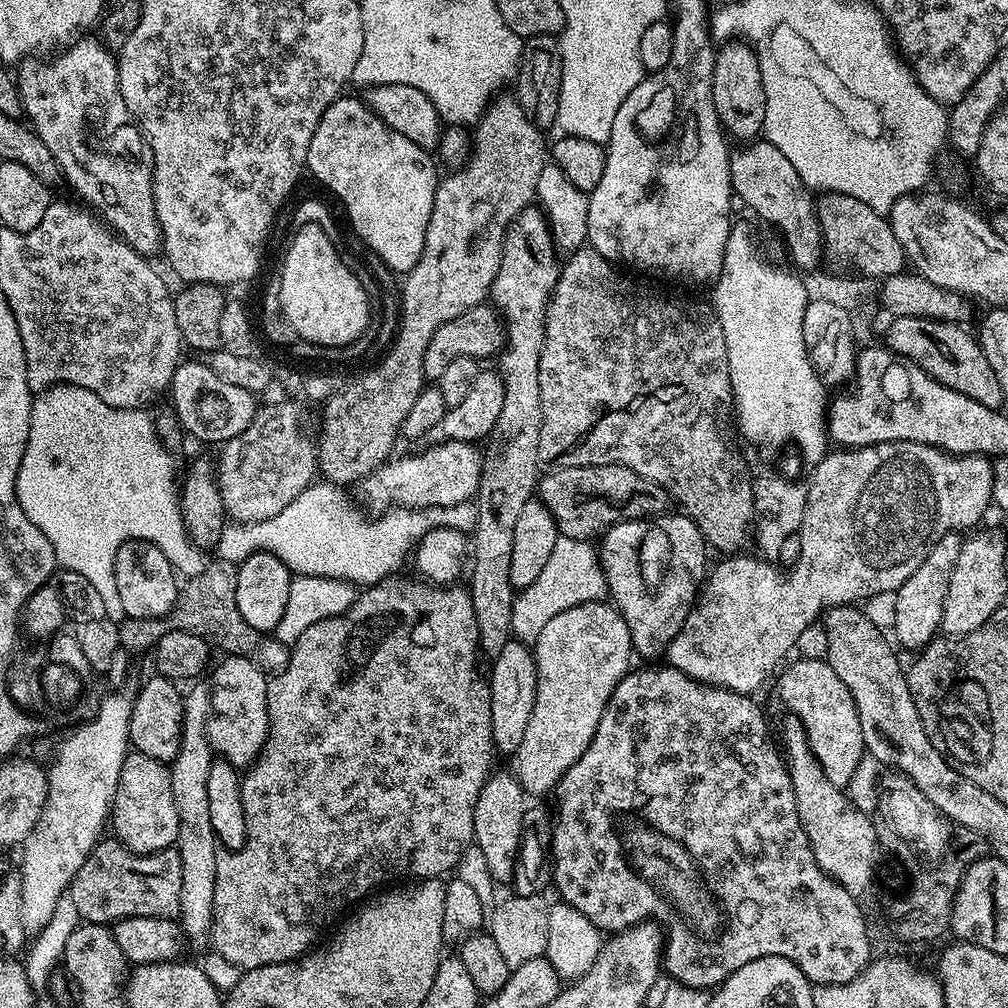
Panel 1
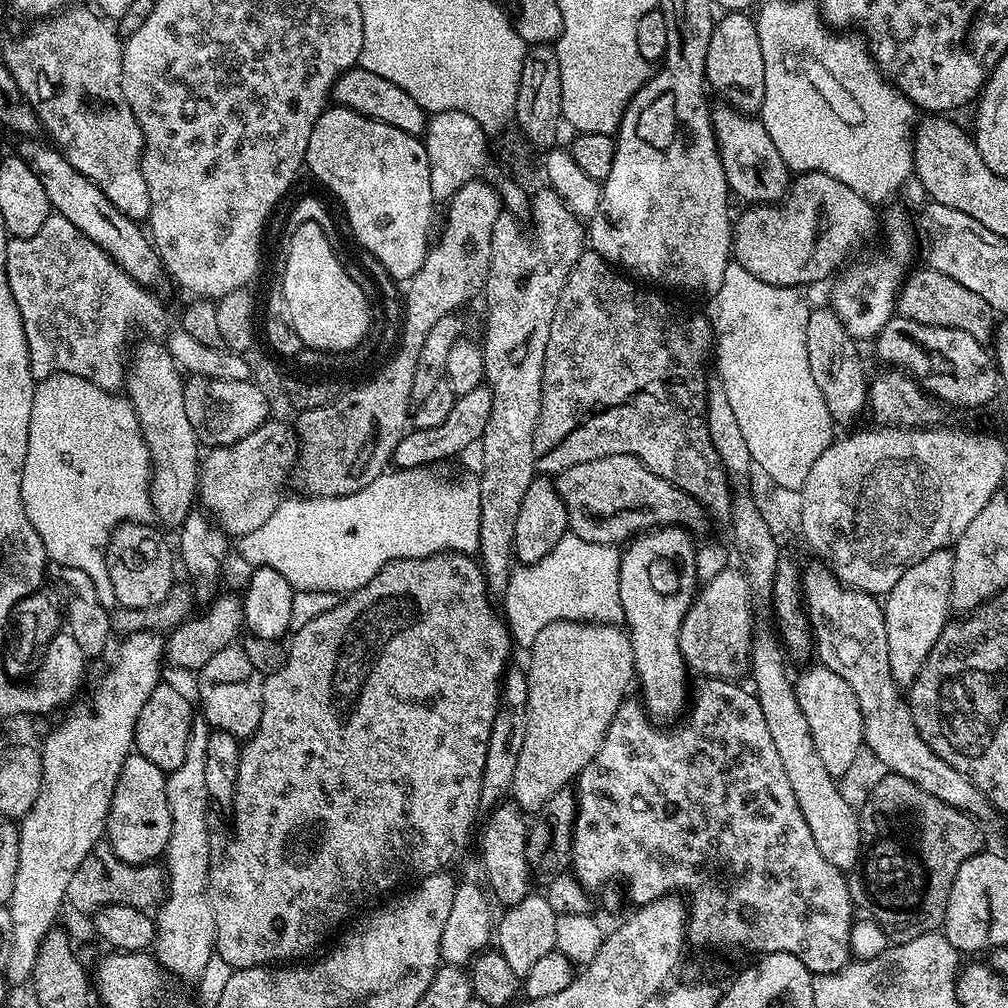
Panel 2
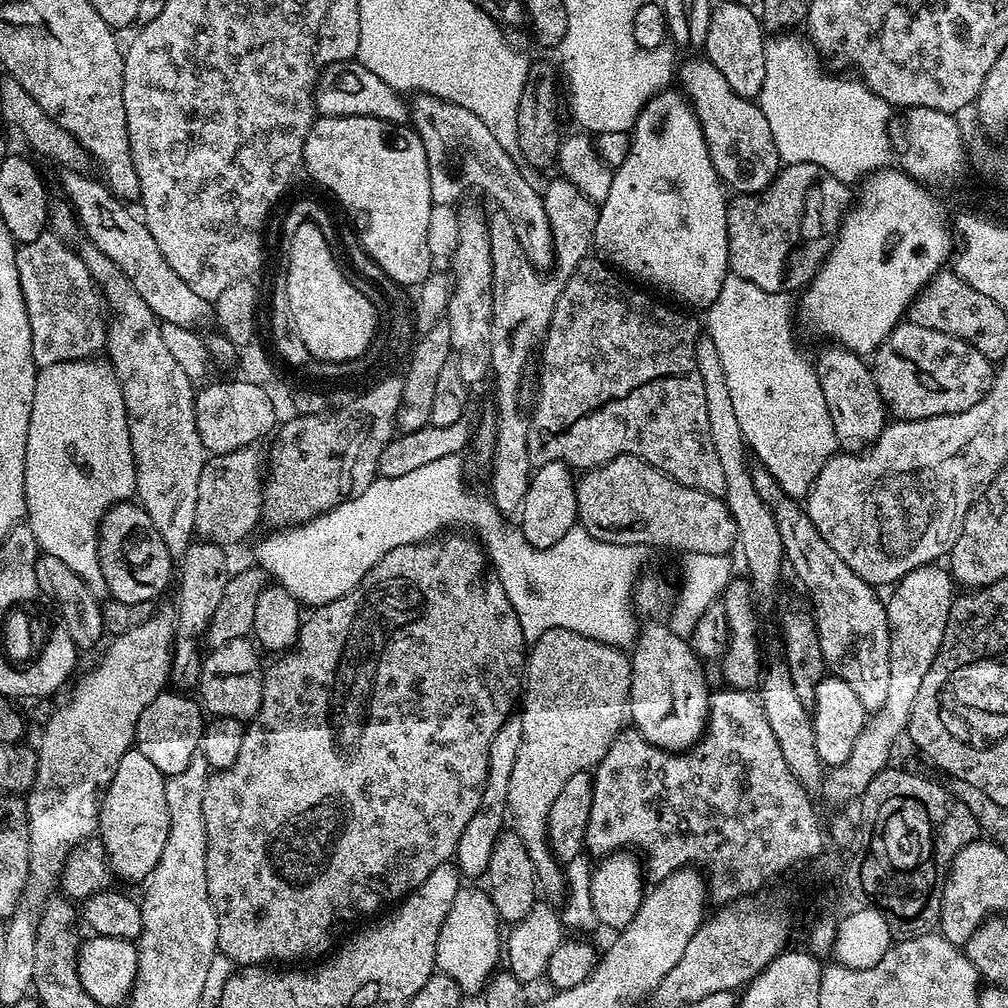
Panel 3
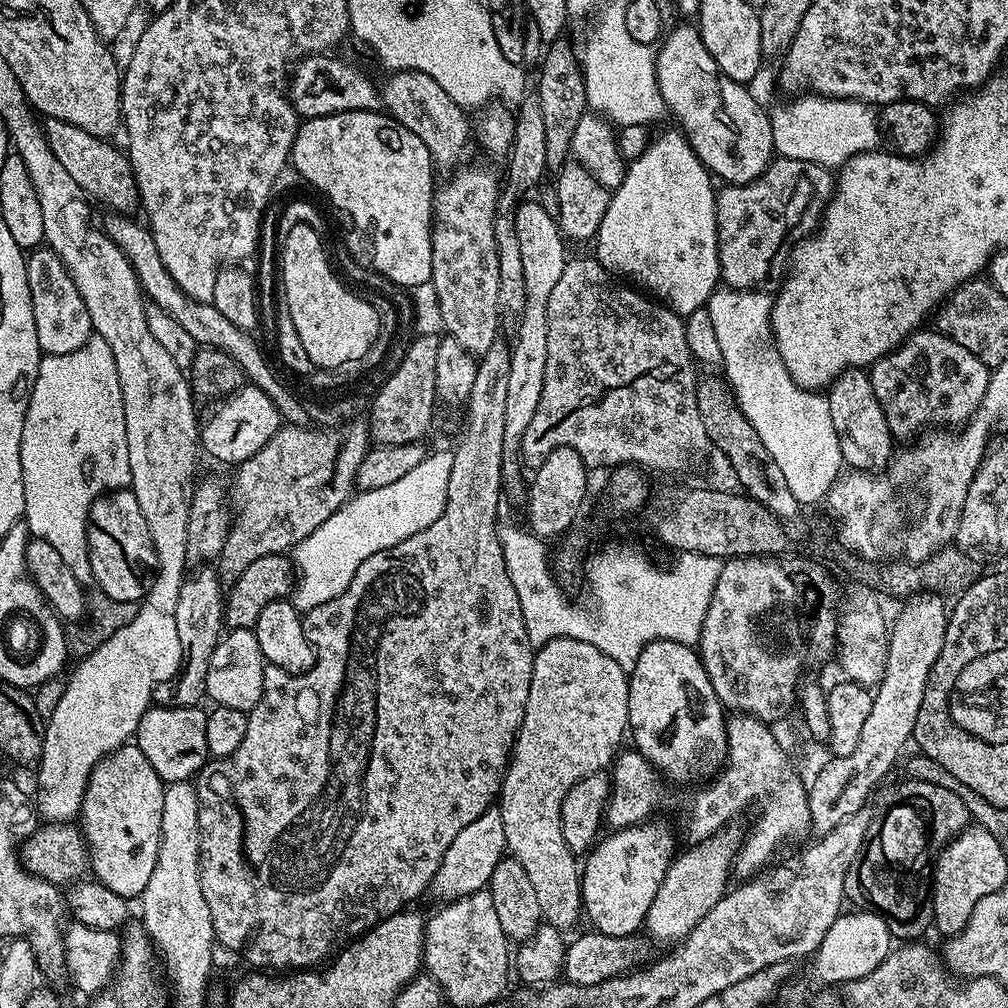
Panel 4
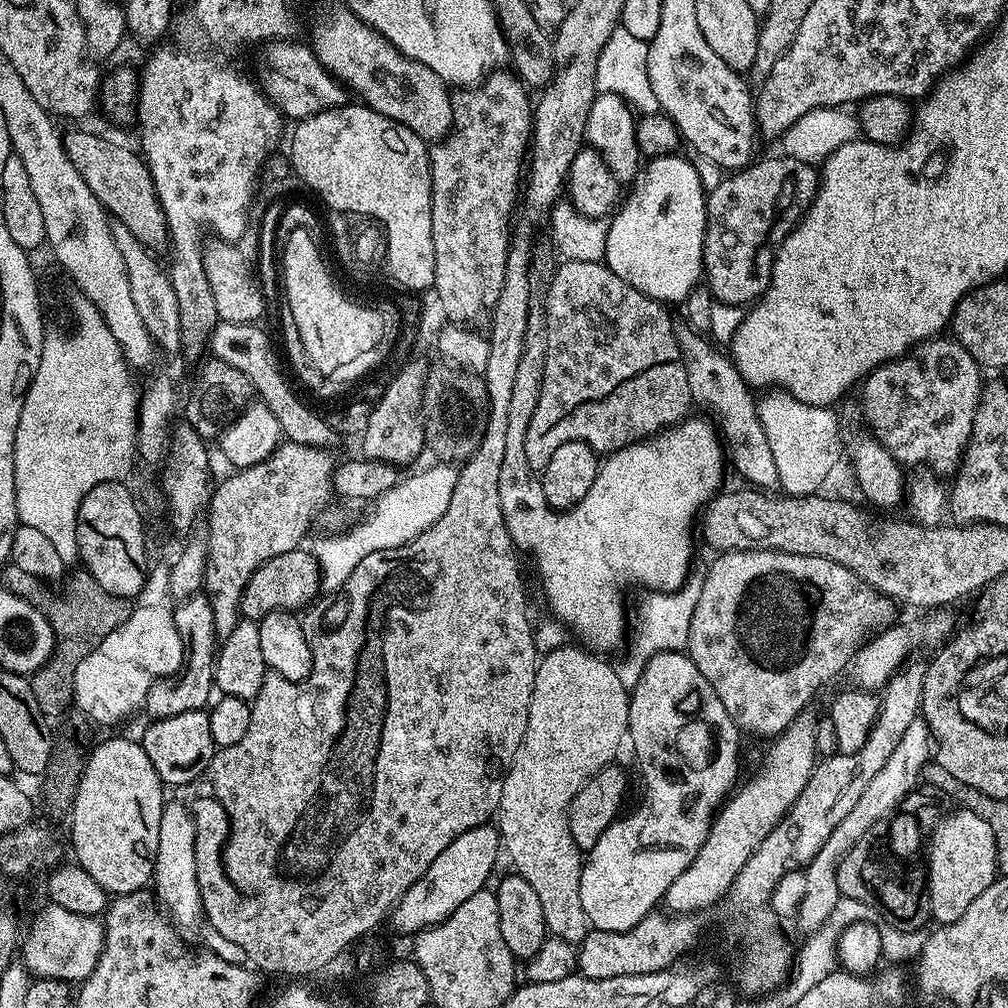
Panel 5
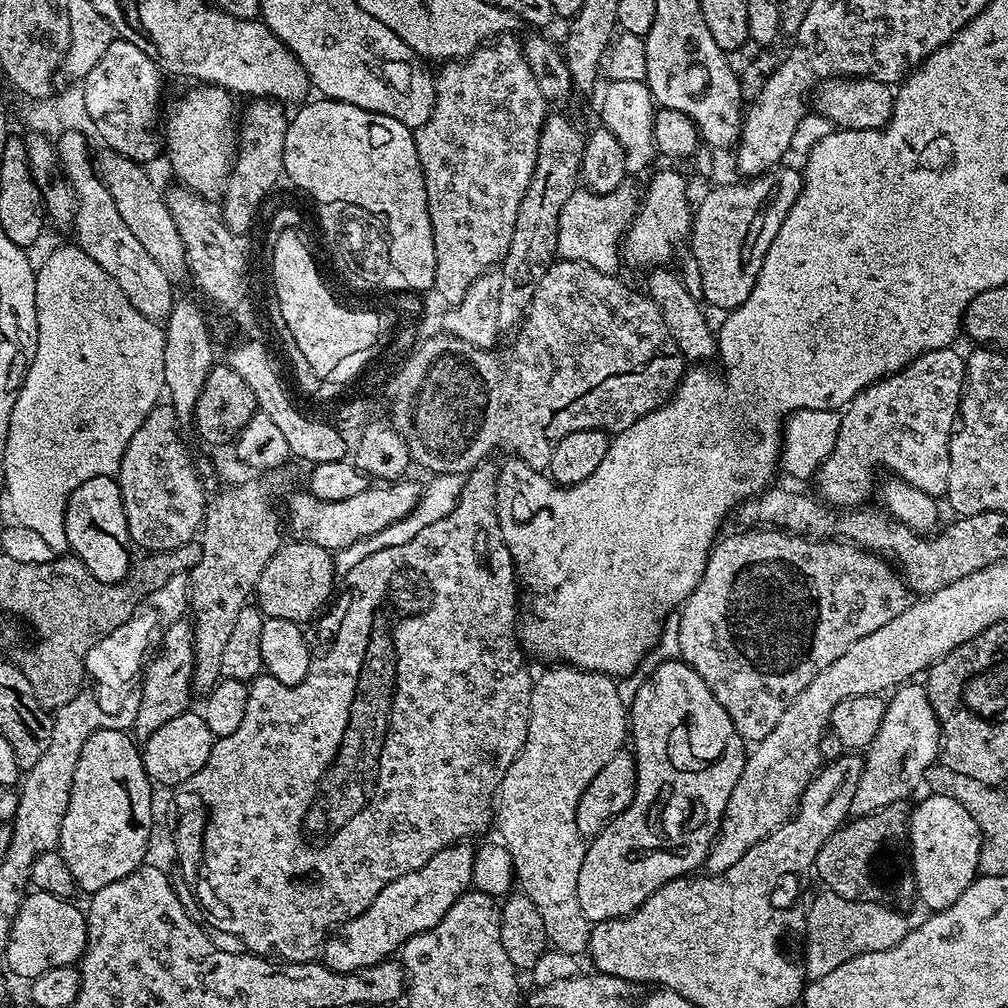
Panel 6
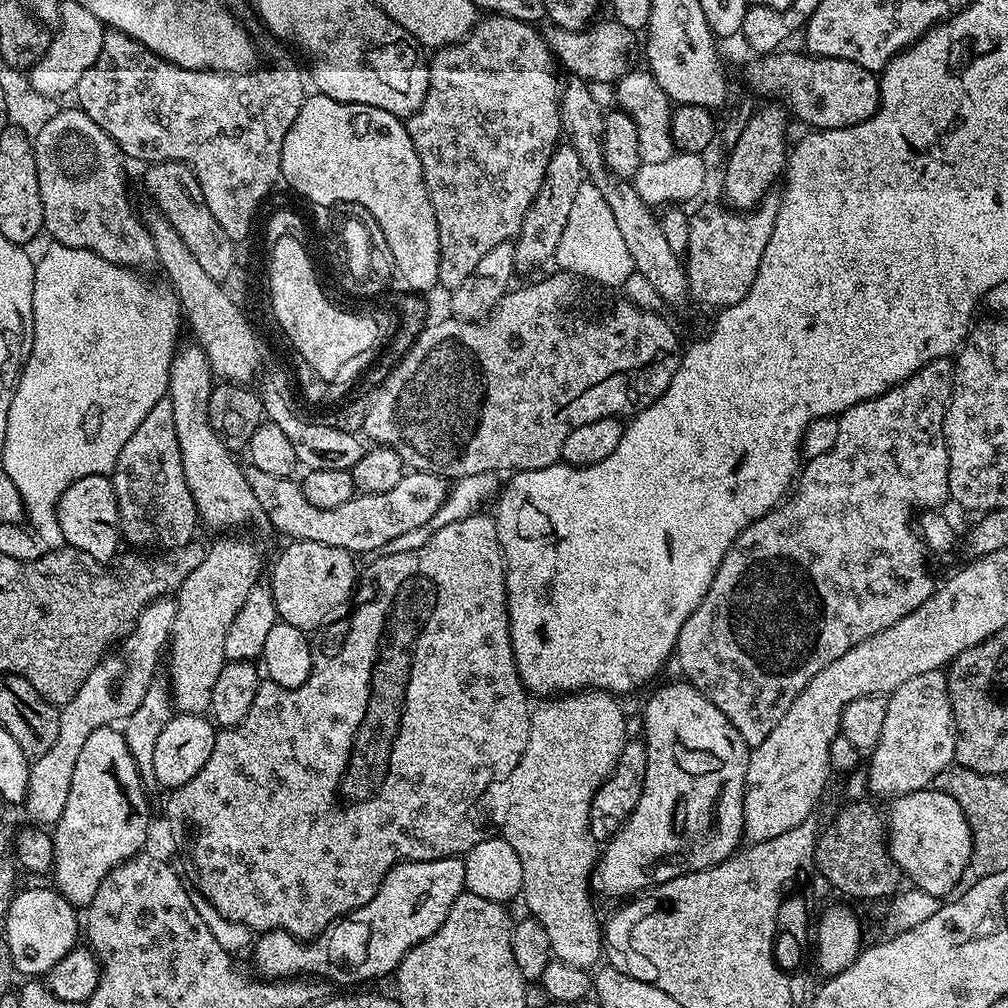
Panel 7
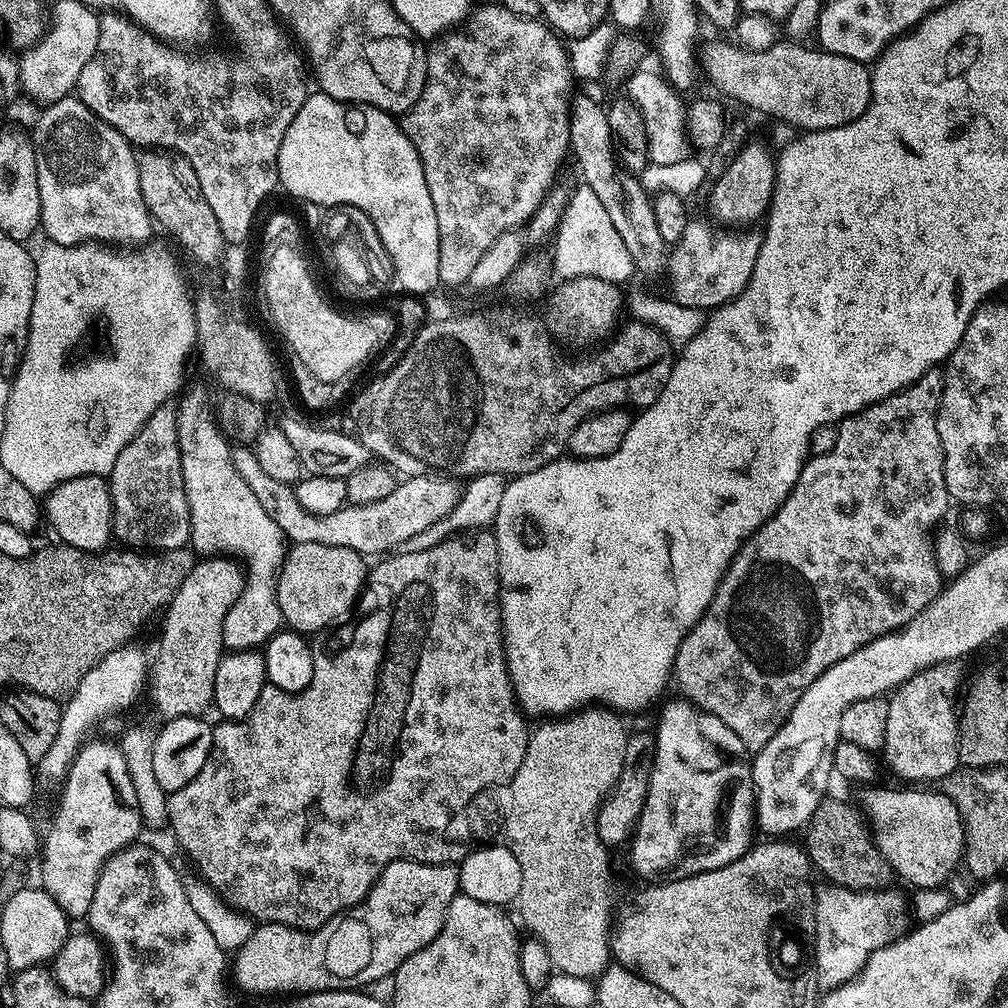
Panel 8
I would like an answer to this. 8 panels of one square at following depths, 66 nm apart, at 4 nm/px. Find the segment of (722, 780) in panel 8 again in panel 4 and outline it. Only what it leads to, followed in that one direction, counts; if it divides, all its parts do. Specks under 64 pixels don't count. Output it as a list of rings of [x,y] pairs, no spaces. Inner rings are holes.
[[[656,640],[650,642],[642,654],[638,656],[637,664],[631,670],[628,677],[628,726],[630,740],[633,740],[635,751],[640,752],[650,761],[669,781],[692,780],[695,776],[708,778],[723,765],[724,757],[728,755],[728,725],[726,723],[726,709],[721,704],[718,694],[714,694],[714,686],[704,669],[704,663],[700,660],[699,651],[695,647],[680,645],[678,642],[668,640]],[[656,822],[609,831],[609,836],[605,835],[587,853],[588,862],[585,865],[583,863],[580,876],[580,896],[584,900],[583,913],[592,922],[591,927],[595,931],[611,936],[631,936],[639,933],[639,928],[641,931],[650,910],[650,902],[654,902],[654,894],[658,894],[658,886],[662,886],[662,878],[666,878],[666,870],[678,852],[671,830],[664,824],[652,823]]]

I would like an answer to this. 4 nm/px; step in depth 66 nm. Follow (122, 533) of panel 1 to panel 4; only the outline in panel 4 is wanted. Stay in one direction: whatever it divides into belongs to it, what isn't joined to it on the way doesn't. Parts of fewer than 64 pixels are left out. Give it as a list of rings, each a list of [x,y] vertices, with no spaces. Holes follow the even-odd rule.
[[[94,334],[78,350],[70,350],[70,354],[41,355],[36,381],[32,383],[32,393],[28,396],[20,457],[24,491],[23,521],[28,525],[29,533],[50,542],[55,552],[67,564],[71,564],[77,574],[87,573],[90,506],[105,492],[128,488],[132,482],[122,386],[118,382],[114,354],[101,336]]]

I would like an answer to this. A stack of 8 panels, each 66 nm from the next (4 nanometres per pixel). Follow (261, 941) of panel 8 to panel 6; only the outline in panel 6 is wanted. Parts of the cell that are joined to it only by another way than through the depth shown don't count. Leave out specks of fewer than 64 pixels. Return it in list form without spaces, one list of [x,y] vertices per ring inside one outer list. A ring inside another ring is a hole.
[[[461,842],[442,850],[426,866],[404,874],[387,884],[378,898],[357,918],[343,925],[344,936],[333,935],[327,941],[326,963],[336,972],[357,972],[395,957],[404,943],[434,926],[454,906],[459,896],[473,887],[476,852],[471,843]]]

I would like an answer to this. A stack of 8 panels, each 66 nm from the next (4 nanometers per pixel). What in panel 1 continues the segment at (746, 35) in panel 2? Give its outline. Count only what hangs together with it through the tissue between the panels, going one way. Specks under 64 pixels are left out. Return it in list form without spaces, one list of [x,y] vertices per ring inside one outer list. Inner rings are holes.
[[[724,42],[719,45],[712,79],[714,110],[724,131],[733,141],[751,142],[761,135],[766,118],[766,90],[756,52],[747,42]]]

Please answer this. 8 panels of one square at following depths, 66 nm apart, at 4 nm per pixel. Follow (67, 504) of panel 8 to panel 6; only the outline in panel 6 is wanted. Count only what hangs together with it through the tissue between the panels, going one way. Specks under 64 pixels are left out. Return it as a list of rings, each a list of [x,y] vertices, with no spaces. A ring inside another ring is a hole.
[[[91,476],[90,482],[82,482],[82,486],[70,494],[64,525],[69,549],[83,562],[86,570],[98,578],[98,582],[118,584],[129,579],[133,542],[127,528],[122,490],[116,478]]]

